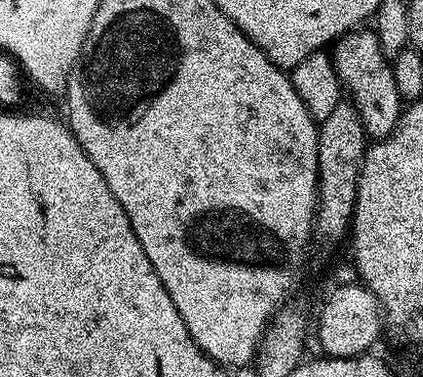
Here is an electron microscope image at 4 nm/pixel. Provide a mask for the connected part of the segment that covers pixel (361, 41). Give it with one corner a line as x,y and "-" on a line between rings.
353,30
341,36
335,41
330,55
340,79
341,89
358,110
358,118
362,118
365,137
373,141
384,140
400,121
402,101
398,94
398,85
394,83
390,60
384,56
379,38
375,31
364,31

